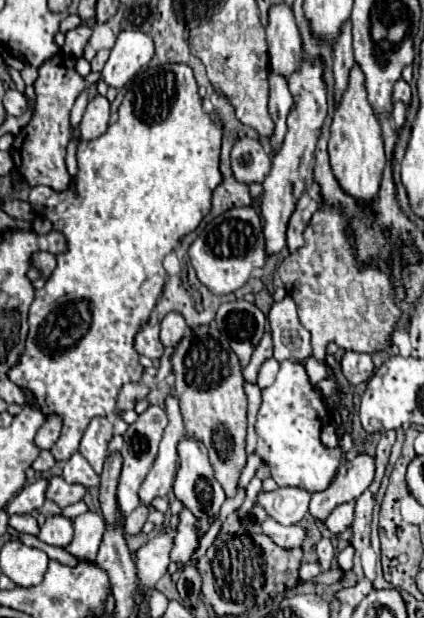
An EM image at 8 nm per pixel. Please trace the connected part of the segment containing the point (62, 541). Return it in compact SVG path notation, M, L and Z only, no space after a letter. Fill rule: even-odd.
M54 515L46 519L46 523L40 527L40 533L36 537L54 547L68 547L74 537L74 529L70 519L66 519L64 515Z

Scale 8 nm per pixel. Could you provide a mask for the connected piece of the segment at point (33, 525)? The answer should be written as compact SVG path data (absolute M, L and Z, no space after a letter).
M12 515L10 525L18 533L26 533L26 535L36 535L38 533L38 523L36 523L36 519L32 515Z

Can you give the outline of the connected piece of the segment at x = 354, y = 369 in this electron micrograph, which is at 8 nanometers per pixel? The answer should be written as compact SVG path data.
M346 351L342 361L342 373L348 379L350 385L358 385L364 383L372 377L374 373L374 365L372 365L372 357L368 353L356 353L356 351Z

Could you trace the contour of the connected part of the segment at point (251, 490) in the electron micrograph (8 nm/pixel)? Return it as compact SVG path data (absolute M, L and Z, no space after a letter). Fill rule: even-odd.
M254 477L254 479L248 483L248 487L246 487L246 501L244 501L244 505L240 507L242 513L248 513L248 511L252 509L252 505L254 505L256 499L258 499L260 489L262 489L262 481L260 481L258 477Z

